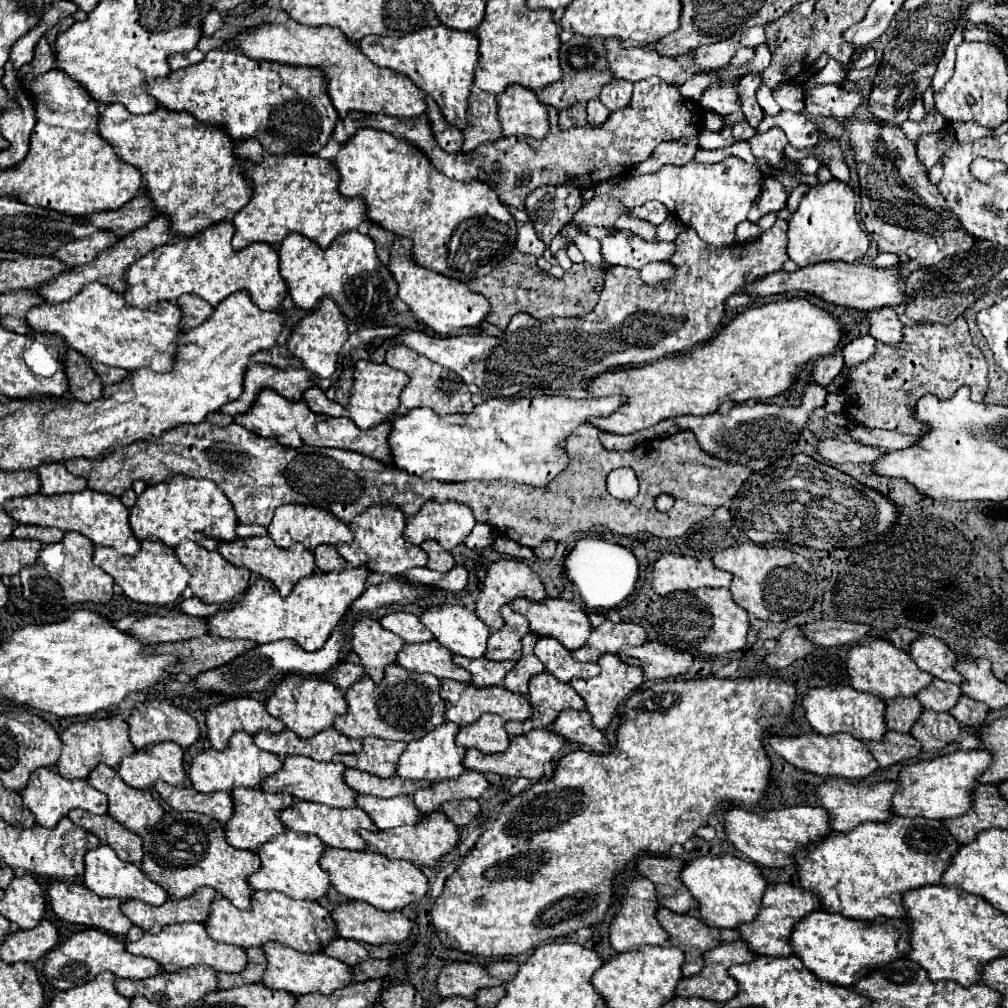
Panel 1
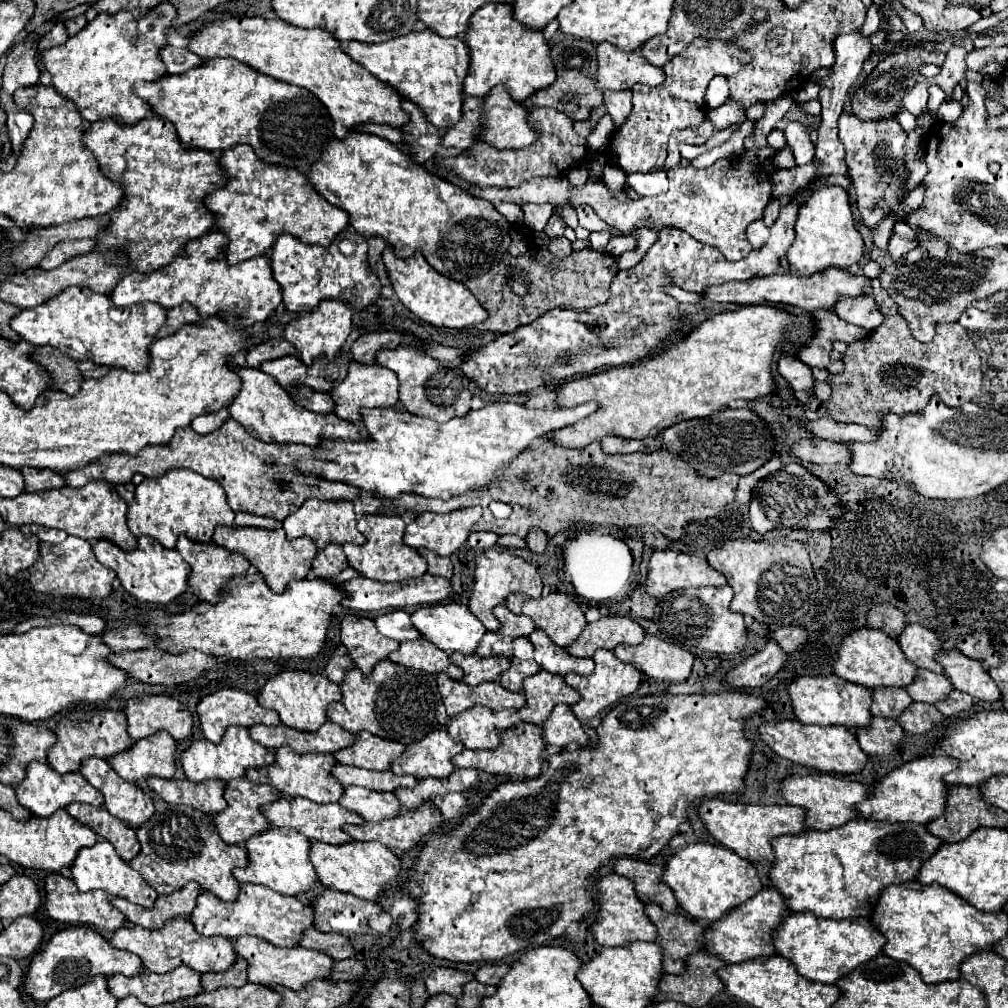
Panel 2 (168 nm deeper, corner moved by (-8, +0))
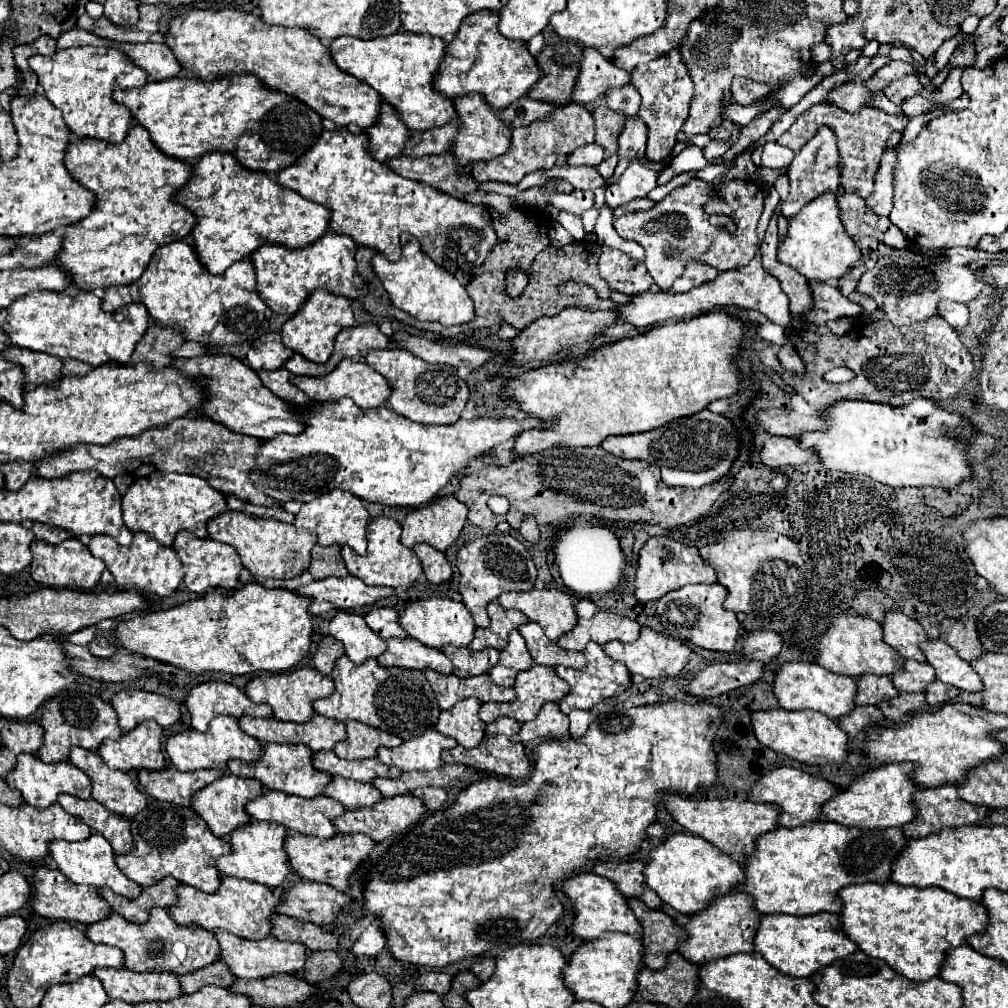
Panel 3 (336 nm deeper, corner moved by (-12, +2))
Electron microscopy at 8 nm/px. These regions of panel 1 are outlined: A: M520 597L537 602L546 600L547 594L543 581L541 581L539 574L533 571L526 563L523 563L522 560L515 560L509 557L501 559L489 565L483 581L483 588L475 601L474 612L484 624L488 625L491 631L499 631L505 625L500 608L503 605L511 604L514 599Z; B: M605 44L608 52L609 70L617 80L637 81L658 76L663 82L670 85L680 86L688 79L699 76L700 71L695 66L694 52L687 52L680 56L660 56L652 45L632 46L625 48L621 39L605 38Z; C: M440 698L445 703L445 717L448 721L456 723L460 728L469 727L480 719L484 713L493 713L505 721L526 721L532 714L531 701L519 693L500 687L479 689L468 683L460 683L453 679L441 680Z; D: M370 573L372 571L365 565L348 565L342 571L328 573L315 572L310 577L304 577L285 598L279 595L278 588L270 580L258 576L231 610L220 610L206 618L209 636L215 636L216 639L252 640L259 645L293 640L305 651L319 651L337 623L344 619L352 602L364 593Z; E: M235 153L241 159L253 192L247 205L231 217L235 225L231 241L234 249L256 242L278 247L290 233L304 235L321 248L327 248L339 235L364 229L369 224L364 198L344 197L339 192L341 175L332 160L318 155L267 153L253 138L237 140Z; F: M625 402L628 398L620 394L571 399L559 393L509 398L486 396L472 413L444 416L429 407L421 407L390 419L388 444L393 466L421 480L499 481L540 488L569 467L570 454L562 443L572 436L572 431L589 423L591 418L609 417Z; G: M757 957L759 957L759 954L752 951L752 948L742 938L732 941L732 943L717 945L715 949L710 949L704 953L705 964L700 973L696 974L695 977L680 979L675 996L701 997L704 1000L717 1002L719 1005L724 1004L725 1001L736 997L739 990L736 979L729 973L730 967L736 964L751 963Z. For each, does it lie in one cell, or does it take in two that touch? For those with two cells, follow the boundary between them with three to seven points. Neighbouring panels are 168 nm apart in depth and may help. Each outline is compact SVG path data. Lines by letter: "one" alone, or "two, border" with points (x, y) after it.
A: one
B: one
C: one
D: one
E: one
F: one
G: one

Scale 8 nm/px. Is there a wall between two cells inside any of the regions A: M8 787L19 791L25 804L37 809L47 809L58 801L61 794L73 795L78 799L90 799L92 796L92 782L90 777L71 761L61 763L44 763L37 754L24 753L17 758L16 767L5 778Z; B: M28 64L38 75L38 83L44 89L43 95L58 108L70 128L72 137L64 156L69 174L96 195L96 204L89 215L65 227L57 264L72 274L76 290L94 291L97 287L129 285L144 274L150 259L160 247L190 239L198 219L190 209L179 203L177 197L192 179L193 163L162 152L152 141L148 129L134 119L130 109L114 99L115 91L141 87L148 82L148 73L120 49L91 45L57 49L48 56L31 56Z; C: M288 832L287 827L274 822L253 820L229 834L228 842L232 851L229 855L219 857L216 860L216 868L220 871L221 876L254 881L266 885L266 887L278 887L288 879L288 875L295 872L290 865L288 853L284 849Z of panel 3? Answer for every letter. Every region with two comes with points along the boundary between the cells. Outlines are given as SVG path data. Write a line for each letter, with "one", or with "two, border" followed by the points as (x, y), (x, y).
A: one
B: two, border (136, 121), (127, 130), (127, 133), (120, 142), (115, 143), (102, 138), (72, 135)
C: one

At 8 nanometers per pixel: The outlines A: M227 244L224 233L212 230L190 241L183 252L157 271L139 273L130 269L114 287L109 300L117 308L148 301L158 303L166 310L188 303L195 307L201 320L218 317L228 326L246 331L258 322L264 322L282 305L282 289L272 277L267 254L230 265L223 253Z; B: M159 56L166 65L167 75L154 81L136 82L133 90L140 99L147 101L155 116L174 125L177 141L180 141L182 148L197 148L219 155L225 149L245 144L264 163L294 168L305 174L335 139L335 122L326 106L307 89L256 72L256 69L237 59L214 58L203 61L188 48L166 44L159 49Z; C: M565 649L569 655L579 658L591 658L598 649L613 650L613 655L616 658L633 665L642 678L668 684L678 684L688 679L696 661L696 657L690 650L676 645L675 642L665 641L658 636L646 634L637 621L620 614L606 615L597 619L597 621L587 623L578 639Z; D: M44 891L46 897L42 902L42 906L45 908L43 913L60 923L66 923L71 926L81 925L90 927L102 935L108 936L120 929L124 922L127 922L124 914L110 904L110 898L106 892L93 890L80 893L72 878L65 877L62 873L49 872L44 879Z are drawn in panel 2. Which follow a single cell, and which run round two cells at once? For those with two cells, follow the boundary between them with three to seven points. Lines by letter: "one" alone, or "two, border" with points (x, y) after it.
A: one
B: two, border (203, 62), (184, 72), (167, 74)
C: two, border (646, 634), (637, 644), (620, 643), (613, 650)
D: one

